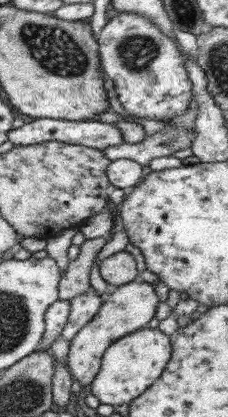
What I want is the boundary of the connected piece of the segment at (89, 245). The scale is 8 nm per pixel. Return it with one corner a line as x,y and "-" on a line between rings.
109,235
86,239
80,246
80,252
66,269
59,283
60,300
72,300
92,288
91,271
94,259
108,243

